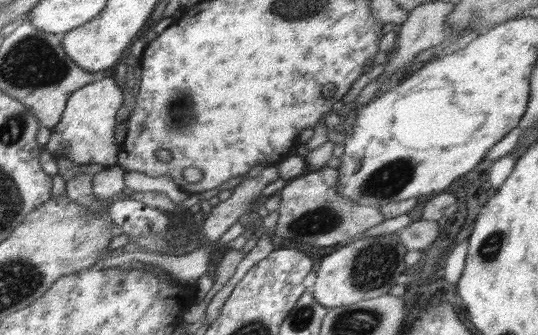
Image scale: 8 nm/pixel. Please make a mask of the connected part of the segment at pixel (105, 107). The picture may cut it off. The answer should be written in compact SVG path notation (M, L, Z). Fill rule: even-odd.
M113 77L91 82L77 90L64 109L60 123L50 129L50 139L45 145L54 157L65 157L79 165L102 164L105 168L117 166L119 162L118 145L114 143L116 111L122 107L122 91L118 89Z

